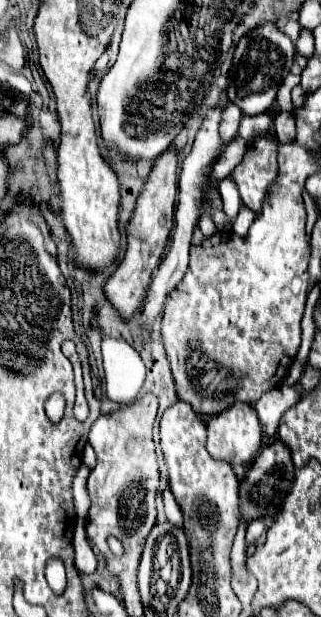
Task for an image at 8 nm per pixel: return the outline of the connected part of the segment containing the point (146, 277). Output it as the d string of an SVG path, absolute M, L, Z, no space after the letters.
M169 150L163 152L155 166L151 168L151 174L137 198L137 206L133 212L133 218L127 222L127 250L115 272L105 280L103 294L119 310L119 316L123 320L131 320L135 310L143 304L147 286L151 284L151 274L161 262L161 254L165 252L167 240L171 236L173 228L173 210L177 200L177 152Z

